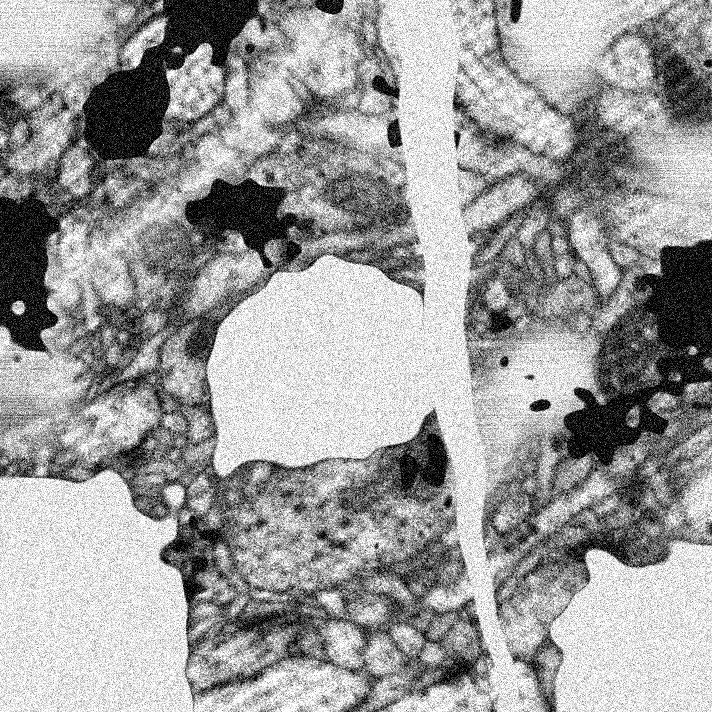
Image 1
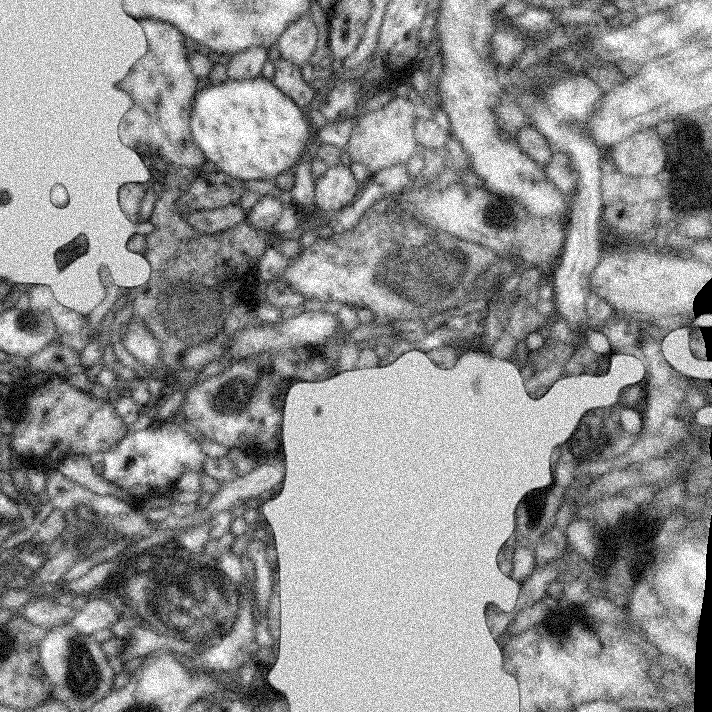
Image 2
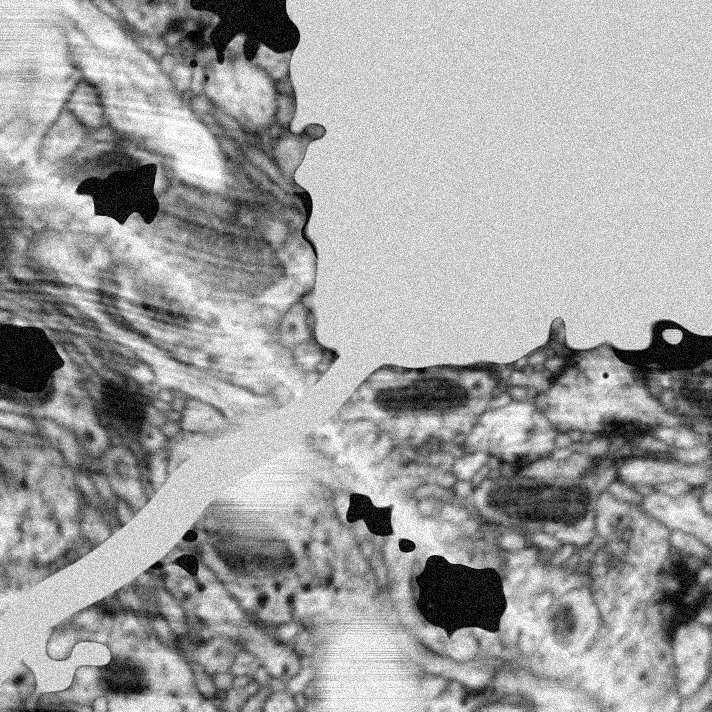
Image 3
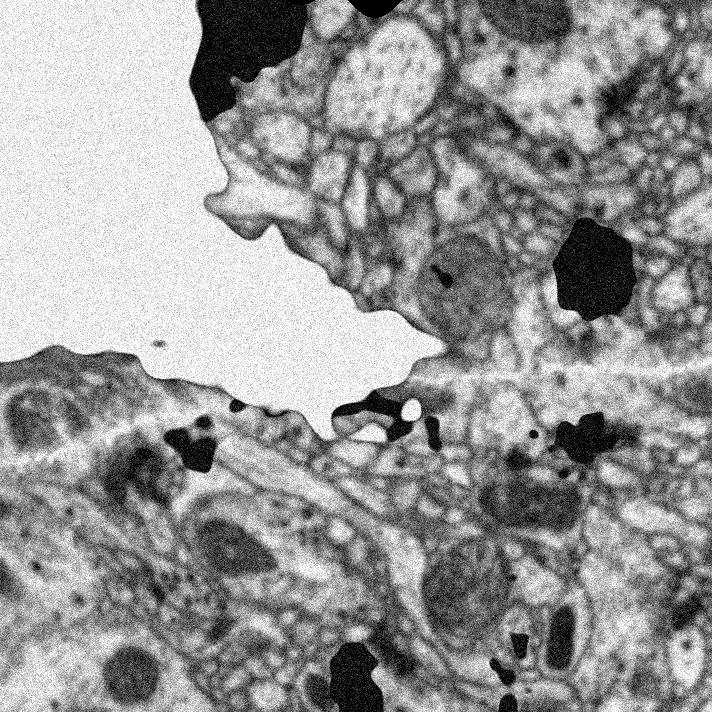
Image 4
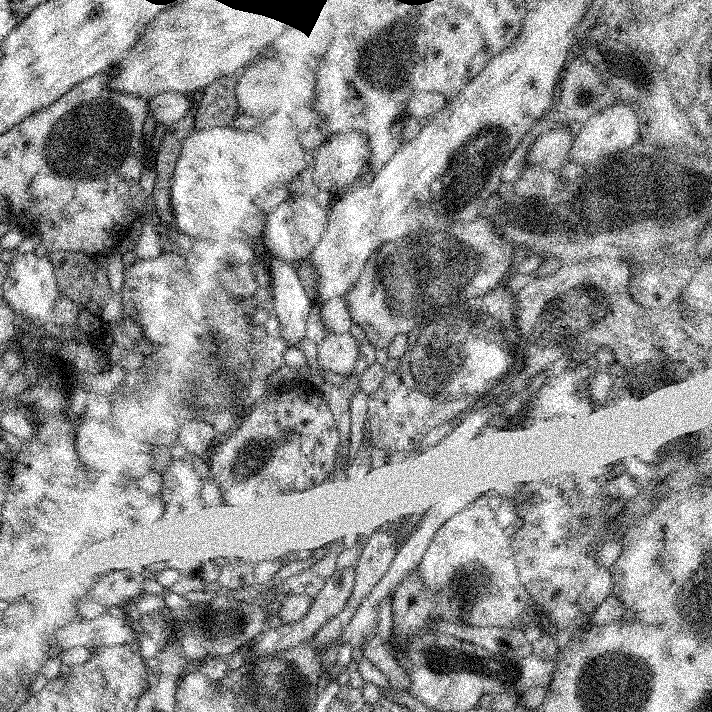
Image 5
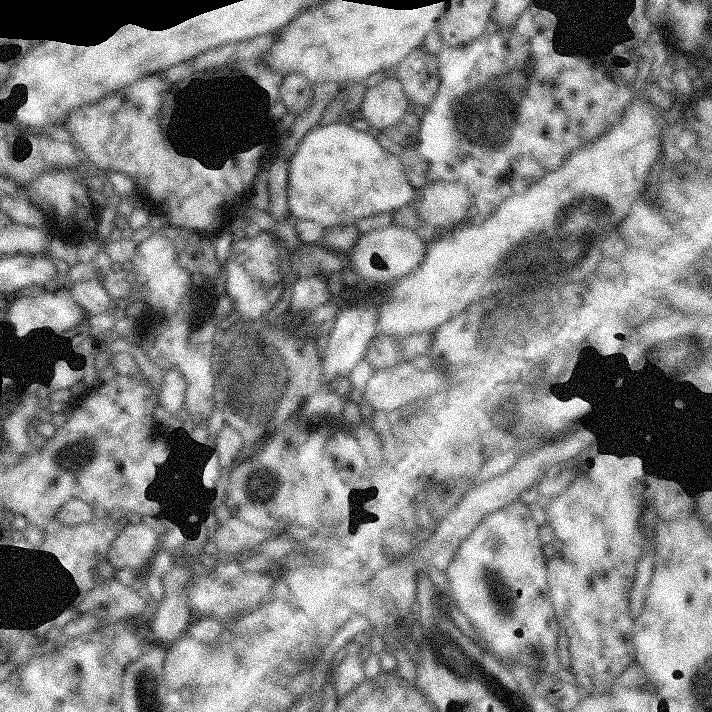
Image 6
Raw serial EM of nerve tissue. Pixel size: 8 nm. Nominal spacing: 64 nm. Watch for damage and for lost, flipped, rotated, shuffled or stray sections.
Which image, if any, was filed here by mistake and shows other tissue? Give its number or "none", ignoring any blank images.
none

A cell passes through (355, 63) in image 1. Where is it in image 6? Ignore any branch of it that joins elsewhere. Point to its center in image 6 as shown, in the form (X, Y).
(444, 204)

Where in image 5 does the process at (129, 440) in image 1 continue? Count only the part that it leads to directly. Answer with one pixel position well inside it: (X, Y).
(182, 488)

